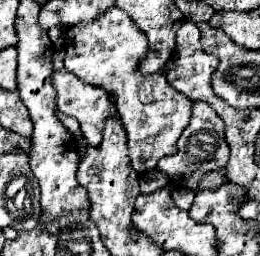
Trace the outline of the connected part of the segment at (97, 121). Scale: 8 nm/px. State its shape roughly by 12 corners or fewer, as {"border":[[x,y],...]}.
{"border":[[67,69],[53,71],[57,107],[75,117],[97,147],[105,121],[117,117],[101,87]]}

